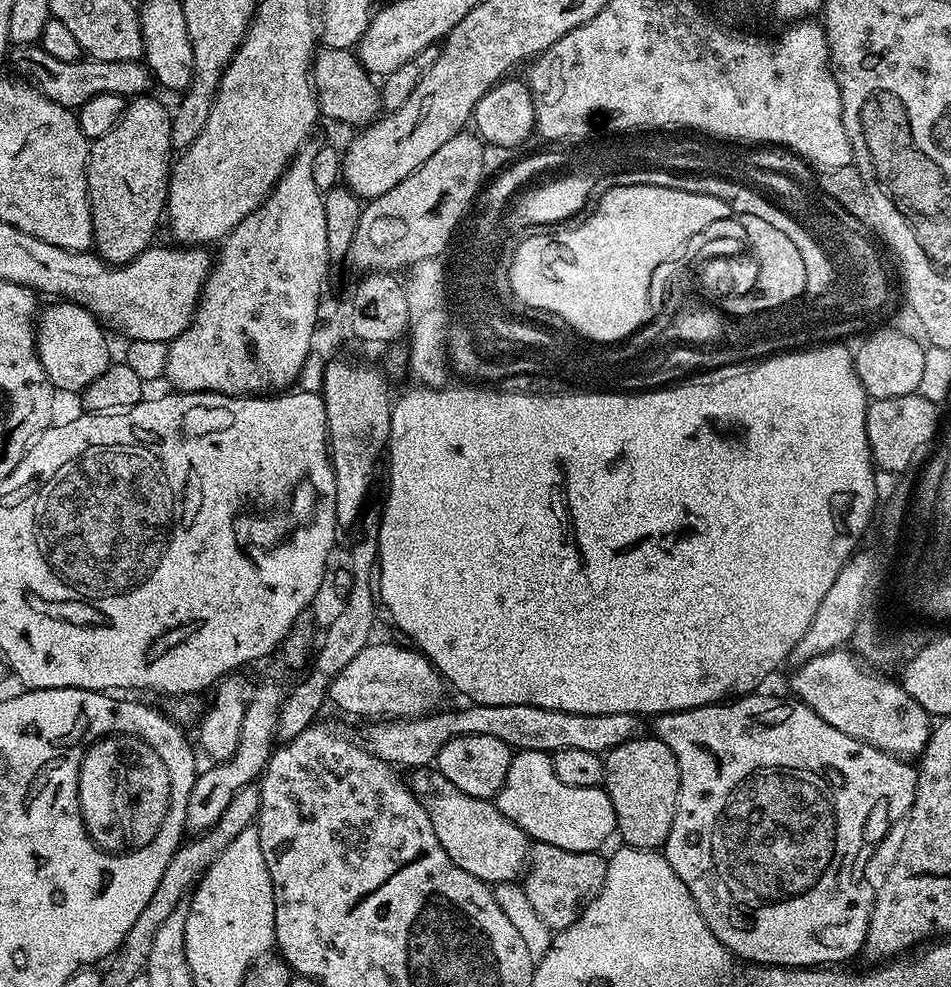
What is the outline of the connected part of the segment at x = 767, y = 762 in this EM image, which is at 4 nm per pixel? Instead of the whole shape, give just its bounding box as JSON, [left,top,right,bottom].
[655,694,917,970]

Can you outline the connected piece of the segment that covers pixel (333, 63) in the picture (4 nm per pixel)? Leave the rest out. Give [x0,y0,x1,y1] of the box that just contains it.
[311,47,382,128]

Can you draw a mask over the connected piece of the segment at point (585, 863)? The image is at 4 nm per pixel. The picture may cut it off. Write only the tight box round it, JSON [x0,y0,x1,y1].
[522,843,607,933]

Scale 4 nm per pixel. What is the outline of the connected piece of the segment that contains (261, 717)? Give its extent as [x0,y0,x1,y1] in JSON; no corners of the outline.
[184,680,286,834]

